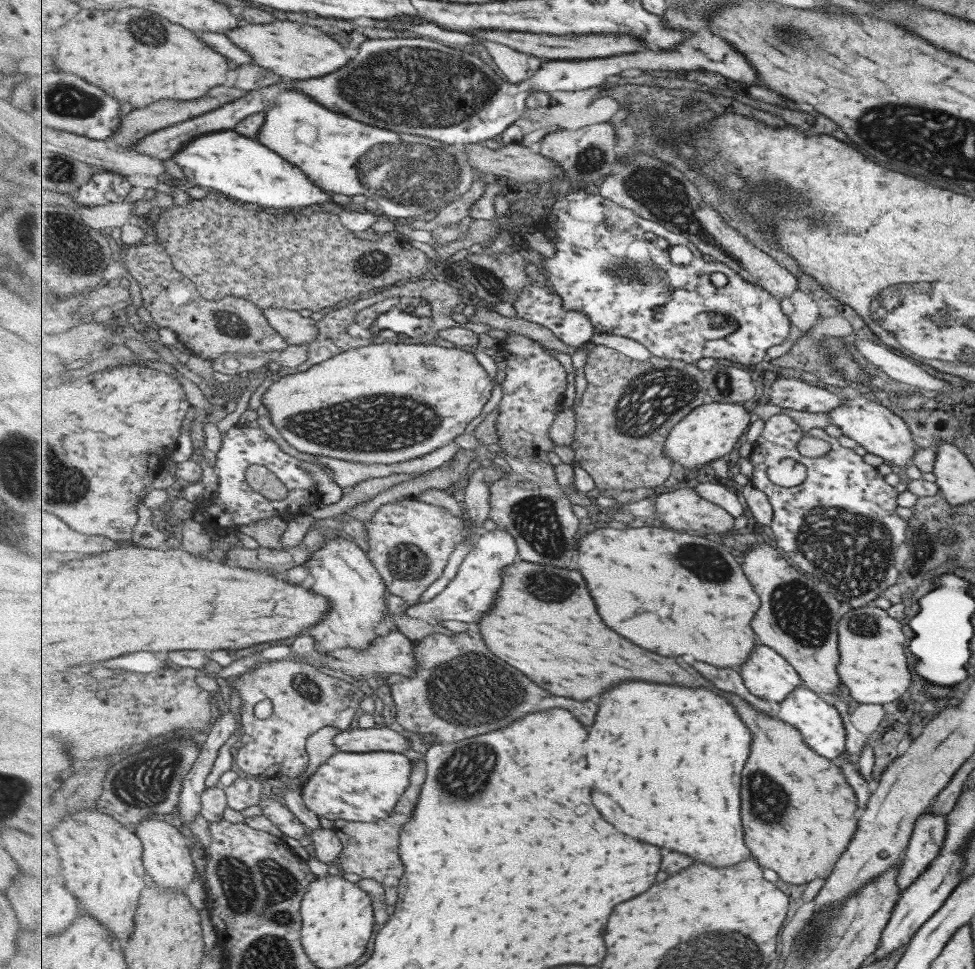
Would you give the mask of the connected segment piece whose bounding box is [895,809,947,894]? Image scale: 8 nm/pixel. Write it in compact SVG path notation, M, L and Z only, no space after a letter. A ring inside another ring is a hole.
M926 809L915 821L896 874L895 883L899 894L914 884L920 874L939 856L945 832L947 821L944 815L931 816L931 812Z

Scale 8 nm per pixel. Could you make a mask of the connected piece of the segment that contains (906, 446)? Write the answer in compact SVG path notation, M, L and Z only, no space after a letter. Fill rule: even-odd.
M861 396L842 399L840 404L842 404L841 407L836 407L827 414L831 425L836 425L841 429L841 435L853 439L867 453L874 454L883 461L887 461L889 466L899 468L909 466L917 446L913 442L905 422L899 416L892 414L887 408L883 408L875 402L869 402L869 400L861 398Z

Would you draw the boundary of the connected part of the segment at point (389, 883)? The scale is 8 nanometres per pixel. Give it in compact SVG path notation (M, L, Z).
M425 756L414 764L411 774L410 787L399 800L398 806L387 820L377 822L351 822L343 819L336 821L335 829L342 840L343 854L340 866L343 871L353 872L362 879L372 879L383 884L386 888L386 901L389 905L397 906L399 901L398 884L406 873L406 866L400 856L400 843L403 826L413 818L415 808L418 807L419 796L422 795L423 784L426 783L428 763Z

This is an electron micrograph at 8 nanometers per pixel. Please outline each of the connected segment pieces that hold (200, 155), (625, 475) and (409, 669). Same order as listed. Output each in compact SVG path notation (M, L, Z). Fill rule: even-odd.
M235 129L197 136L179 150L173 160L181 167L185 178L196 186L221 192L237 202L260 206L265 210L293 208L298 211L300 208L323 206L333 200L331 192L315 185L302 168L284 159L262 141L243 136Z
M597 345L587 354L586 364L583 366L585 378L587 380L587 388L581 397L580 404L574 408L576 411L576 434L575 440L571 445L575 452L574 465L584 469L594 480L595 486L601 490L627 490L634 495L645 492L655 491L655 487L661 487L665 484L665 480L669 480L673 474L673 462L666 456L667 439L670 438L672 429L681 423L681 420L686 419L691 412L694 412L698 407L702 407L710 402L708 384L706 383L706 372L697 368L695 364L689 364L683 360L669 360L652 355L651 358L645 361L634 360L629 356L625 356L621 352L617 352L613 348Z
M385 632L385 635L380 635L371 647L365 650L355 650L355 648L343 648L335 651L329 656L323 656L319 652L313 651L307 656L295 656L295 660L305 658L311 664L322 667L329 667L342 671L344 674L351 676L354 680L363 680L369 676L383 676L401 674L403 676L417 676L419 673L417 661L415 661L415 649L413 648L414 641L409 640L405 634L400 632Z

